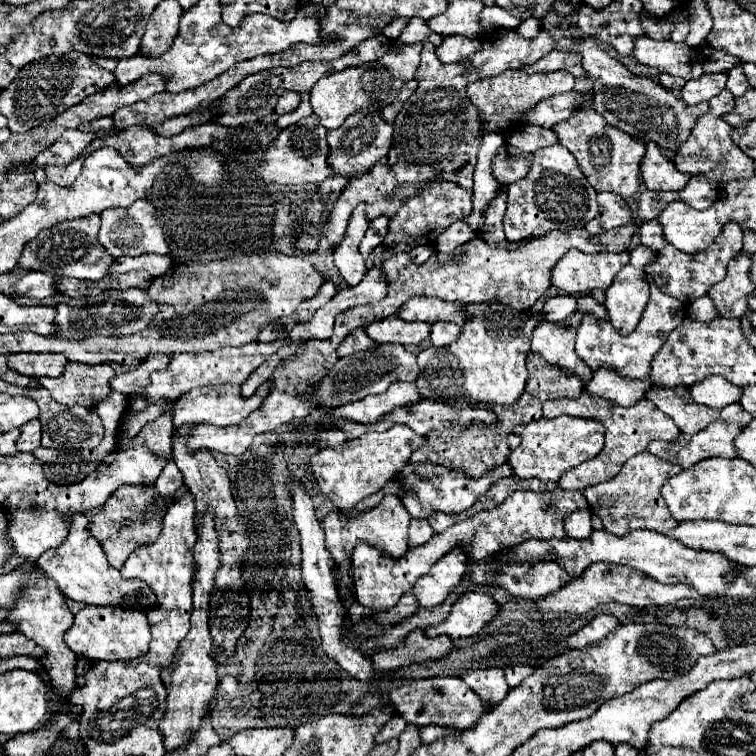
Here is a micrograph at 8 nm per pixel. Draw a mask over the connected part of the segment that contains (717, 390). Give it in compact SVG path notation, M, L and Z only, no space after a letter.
M711 376L691 386L693 400L697 404L711 406L711 408L723 408L731 402L739 402L741 394L743 394L743 388L731 384L729 380L723 380L723 376Z

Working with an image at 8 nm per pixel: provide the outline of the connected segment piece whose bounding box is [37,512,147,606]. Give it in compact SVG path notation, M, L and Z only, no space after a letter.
M71 512L71 518L67 518L67 528L69 534L65 538L65 542L57 548L51 548L47 552L43 552L37 560L39 568L57 582L59 590L63 592L65 598L83 602L83 604L95 604L95 606L103 606L103 604L115 604L121 606L121 598L123 596L133 596L139 592L147 592L147 584L143 584L141 580L123 580L119 570L111 568L111 564L105 558L103 548L97 544L97 540L87 532L87 524L89 518L81 512Z

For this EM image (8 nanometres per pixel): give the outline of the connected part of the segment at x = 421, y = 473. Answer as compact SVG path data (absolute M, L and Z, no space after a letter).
M407 464L407 468L403 468L403 472L397 476L399 480L407 480L407 484L411 484L411 492L415 492L415 496L405 496L403 498L403 504L407 508L407 512L413 516L413 518L429 518L431 516L431 510L437 512L445 512L445 514L459 514L467 508L471 508L475 504L475 500L487 492L489 484L499 480L499 478L505 478L505 476L511 476L511 466L509 464L503 464L503 466L497 466L493 468L491 472L487 472L483 478L479 480L469 480L461 474L461 470L451 470L451 468L443 468L443 466L433 466L433 464Z

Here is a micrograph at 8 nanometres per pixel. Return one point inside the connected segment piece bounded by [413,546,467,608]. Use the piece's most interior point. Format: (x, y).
(431, 589)

